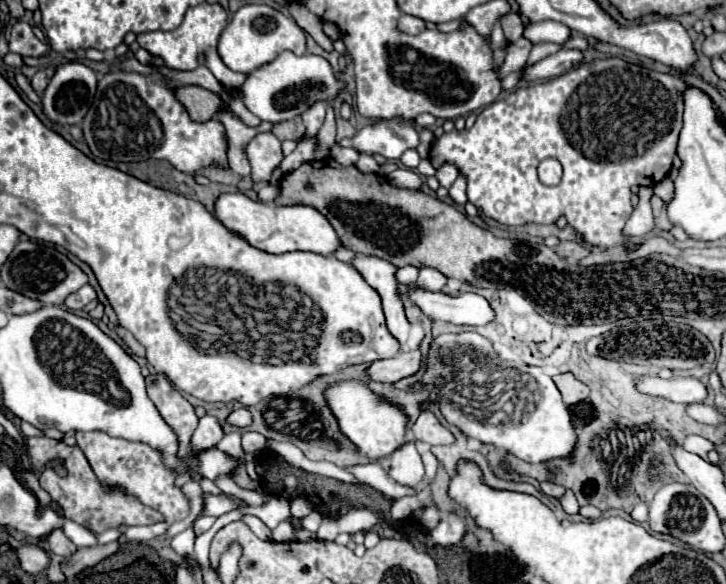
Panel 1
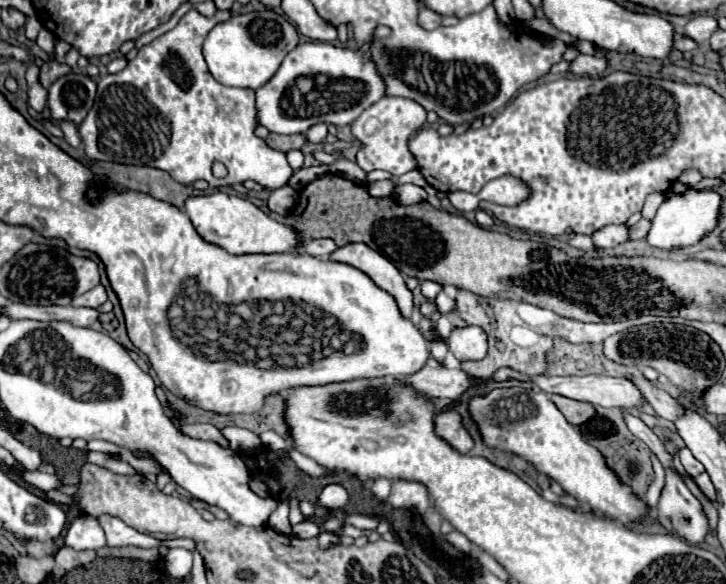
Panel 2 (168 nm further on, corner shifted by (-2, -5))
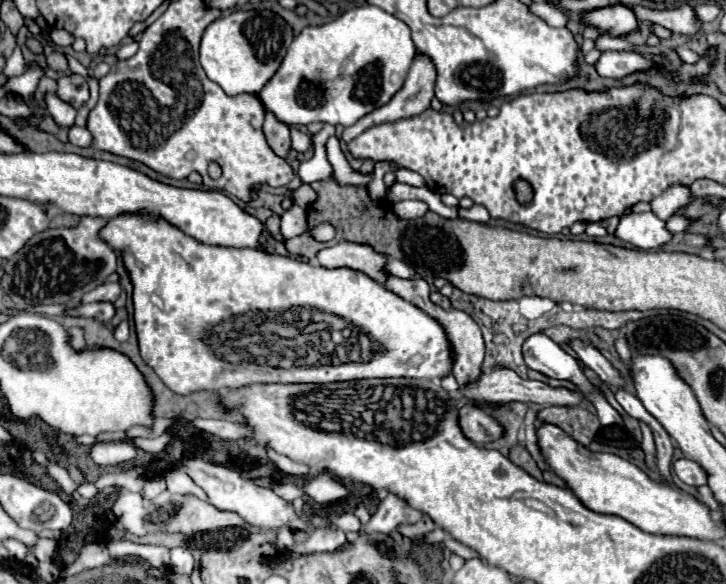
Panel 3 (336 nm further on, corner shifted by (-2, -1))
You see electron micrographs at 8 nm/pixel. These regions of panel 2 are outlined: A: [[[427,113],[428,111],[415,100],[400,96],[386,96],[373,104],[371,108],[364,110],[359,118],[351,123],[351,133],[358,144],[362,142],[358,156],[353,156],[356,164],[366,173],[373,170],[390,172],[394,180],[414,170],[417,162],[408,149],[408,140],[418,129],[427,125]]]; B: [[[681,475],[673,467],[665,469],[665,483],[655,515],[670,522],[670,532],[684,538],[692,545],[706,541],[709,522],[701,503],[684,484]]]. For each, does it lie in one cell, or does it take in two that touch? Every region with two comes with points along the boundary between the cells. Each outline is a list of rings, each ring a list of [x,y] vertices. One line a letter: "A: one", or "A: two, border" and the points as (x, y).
A: one
B: one

